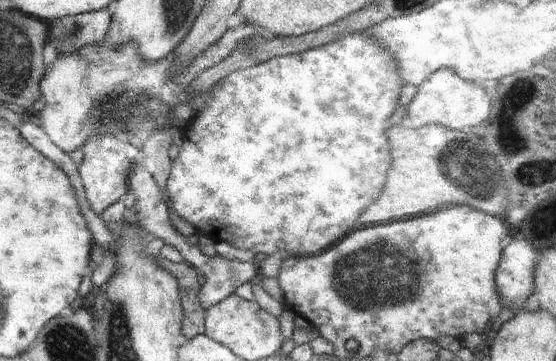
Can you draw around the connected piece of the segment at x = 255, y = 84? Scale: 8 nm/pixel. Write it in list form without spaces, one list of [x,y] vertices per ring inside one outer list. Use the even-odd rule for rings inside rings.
[[[352,31],[347,35],[336,37],[335,41],[314,49],[308,49],[304,53],[288,55],[288,57],[272,57],[264,63],[237,69],[226,77],[220,79],[208,92],[206,105],[214,109],[206,109],[204,113],[210,117],[212,123],[202,127],[202,137],[200,141],[192,143],[182,143],[178,157],[172,163],[172,175],[167,179],[165,196],[169,209],[180,217],[186,219],[196,232],[211,237],[214,243],[226,241],[236,249],[252,251],[258,260],[283,251],[289,256],[304,255],[310,256],[314,253],[322,253],[324,249],[332,247],[336,241],[340,241],[346,231],[352,229],[356,223],[358,215],[380,195],[384,183],[386,183],[386,173],[390,167],[390,155],[388,155],[388,143],[386,143],[386,127],[388,127],[390,115],[394,113],[400,104],[399,94],[406,83],[400,77],[398,61],[380,41],[370,33],[365,31]],[[282,243],[290,243],[288,249],[282,247]]]

